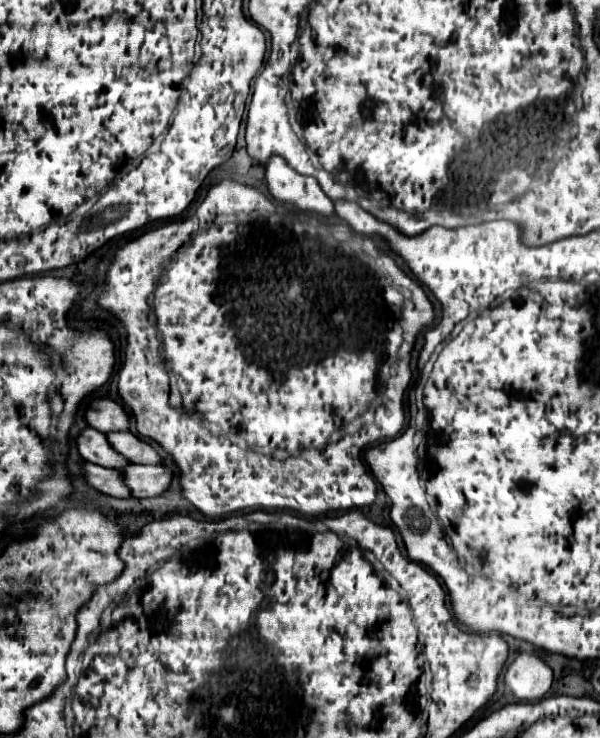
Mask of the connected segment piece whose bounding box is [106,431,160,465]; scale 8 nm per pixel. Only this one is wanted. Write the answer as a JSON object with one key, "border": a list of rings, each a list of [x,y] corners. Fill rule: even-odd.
{"border":[[[130,431],[106,433],[106,437],[108,437],[108,443],[112,445],[112,449],[122,453],[122,457],[126,457],[130,463],[144,463],[144,465],[160,463],[158,453]]]}

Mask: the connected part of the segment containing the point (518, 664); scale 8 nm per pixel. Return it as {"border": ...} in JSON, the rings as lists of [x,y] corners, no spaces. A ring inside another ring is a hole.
{"border":[[[520,653],[506,667],[504,683],[520,701],[540,701],[552,685],[552,669],[540,657]]]}

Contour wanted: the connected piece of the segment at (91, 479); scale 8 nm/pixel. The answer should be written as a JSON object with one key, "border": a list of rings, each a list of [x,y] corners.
{"border":[[[88,461],[82,463],[82,469],[86,473],[86,483],[92,489],[96,489],[104,495],[110,495],[110,497],[130,497],[130,491],[126,489],[126,485],[122,481],[122,471],[104,469],[104,467],[98,467]]]}

